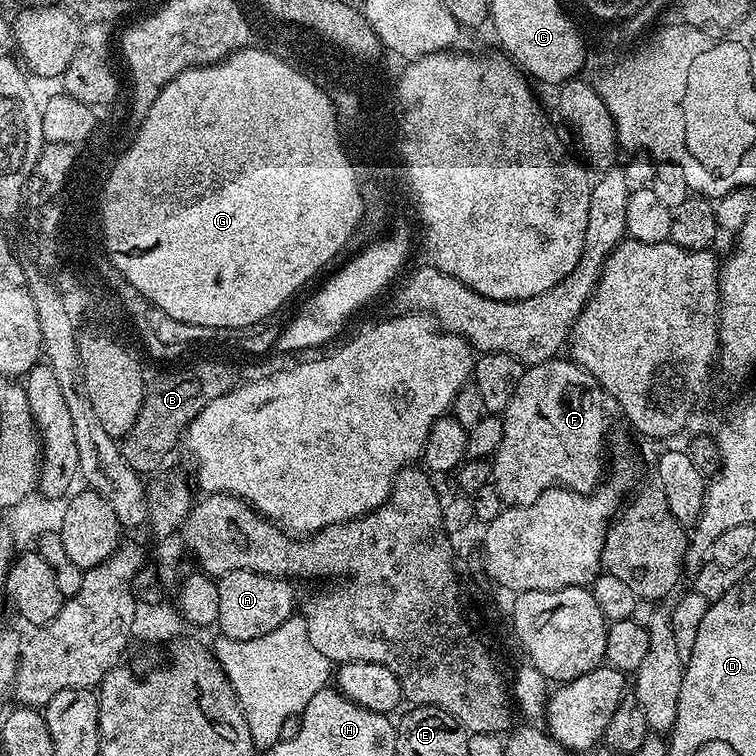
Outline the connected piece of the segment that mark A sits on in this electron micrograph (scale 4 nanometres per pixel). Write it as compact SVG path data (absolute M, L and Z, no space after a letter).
M234 570L216 580L218 586L218 618L215 627L219 635L242 640L261 638L271 631L278 631L298 608L296 592L289 581L274 576L264 576L261 572Z

